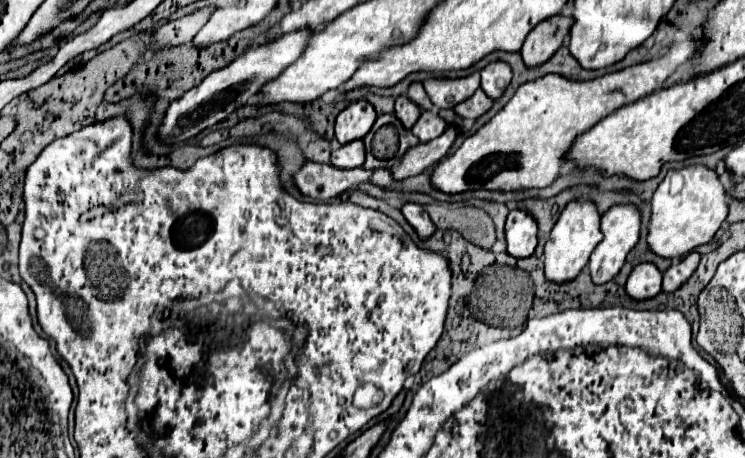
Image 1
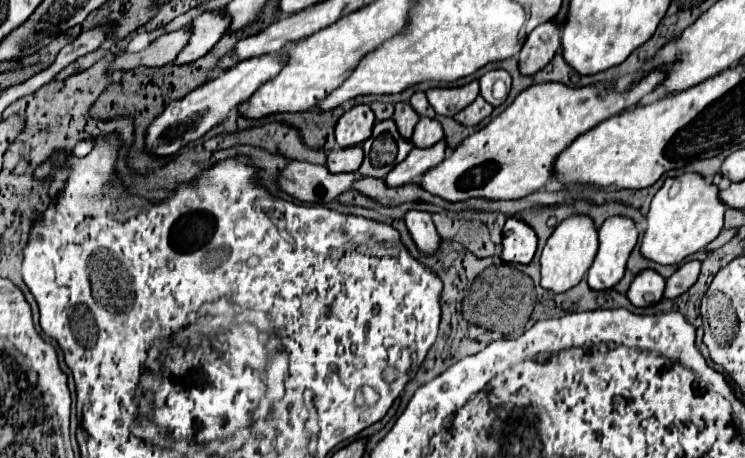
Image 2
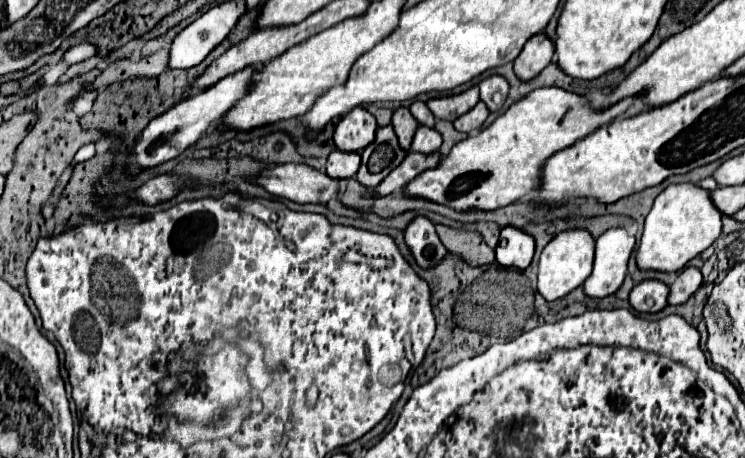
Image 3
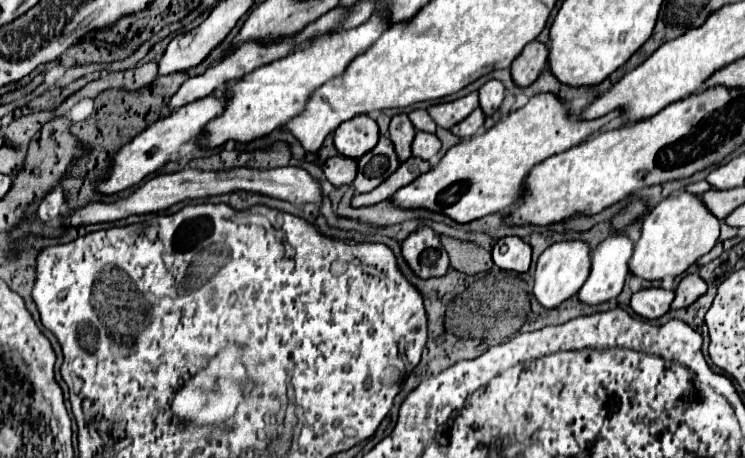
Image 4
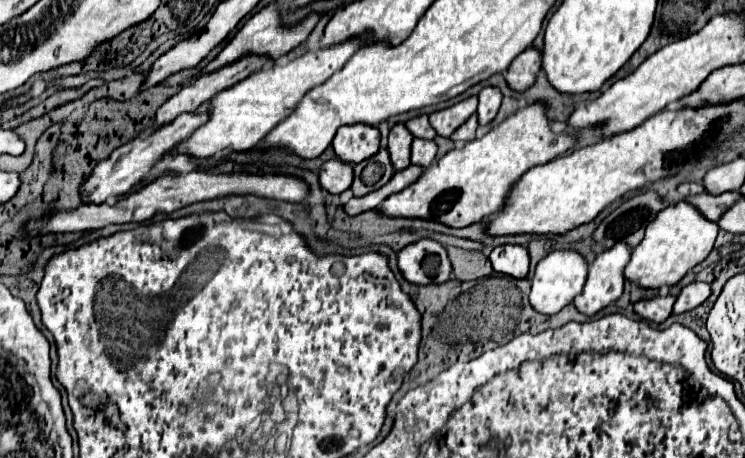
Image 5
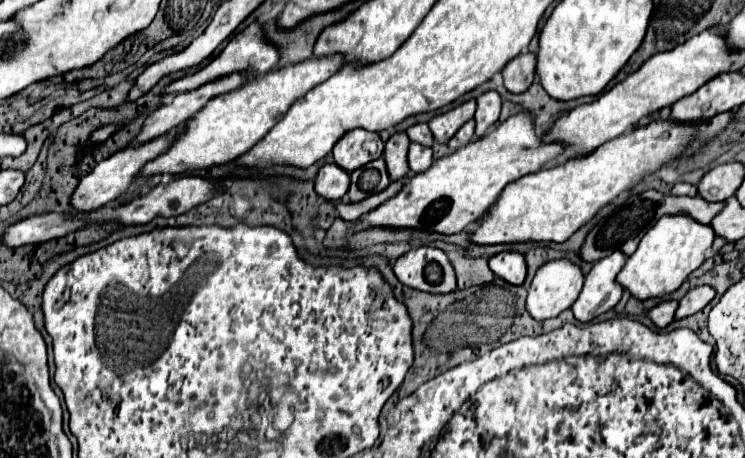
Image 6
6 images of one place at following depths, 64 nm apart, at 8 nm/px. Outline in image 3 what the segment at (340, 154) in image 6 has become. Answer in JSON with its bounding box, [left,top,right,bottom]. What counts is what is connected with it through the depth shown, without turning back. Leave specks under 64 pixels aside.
[334,108,378,152]

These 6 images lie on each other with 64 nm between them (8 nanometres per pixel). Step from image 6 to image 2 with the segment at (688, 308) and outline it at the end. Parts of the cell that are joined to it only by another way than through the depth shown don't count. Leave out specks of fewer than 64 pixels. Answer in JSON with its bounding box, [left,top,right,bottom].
[664,260,700,298]

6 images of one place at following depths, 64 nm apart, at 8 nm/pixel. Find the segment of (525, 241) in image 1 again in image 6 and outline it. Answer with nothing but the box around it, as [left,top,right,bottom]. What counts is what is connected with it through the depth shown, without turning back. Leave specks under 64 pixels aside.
[490,252,526,284]

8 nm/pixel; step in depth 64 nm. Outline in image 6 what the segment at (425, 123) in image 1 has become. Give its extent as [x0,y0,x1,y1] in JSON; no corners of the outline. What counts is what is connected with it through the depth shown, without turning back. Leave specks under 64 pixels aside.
[408,142,434,174]

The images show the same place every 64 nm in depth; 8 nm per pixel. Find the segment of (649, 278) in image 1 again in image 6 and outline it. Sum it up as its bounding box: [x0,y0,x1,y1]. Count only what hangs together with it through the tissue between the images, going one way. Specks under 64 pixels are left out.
[648,300,678,328]

